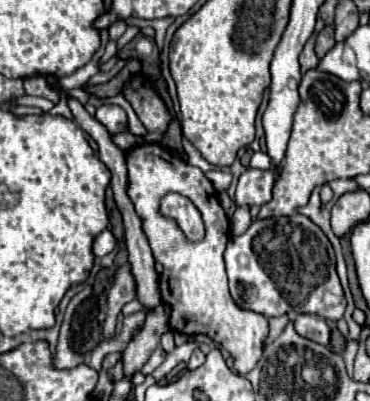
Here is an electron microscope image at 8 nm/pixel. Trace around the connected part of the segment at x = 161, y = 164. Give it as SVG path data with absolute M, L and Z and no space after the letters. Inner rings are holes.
M144 143L134 147L132 151L128 151L126 155L128 161L128 195L136 207L136 213L142 219L142 227L144 233L150 241L154 259L160 261L164 265L164 275L162 275L162 301L170 305L170 327L178 333L186 333L186 335L208 335L212 341L216 341L218 345L222 345L224 349L228 349L232 353L232 357L236 359L234 367L240 375L246 375L250 369L254 369L254 365L258 363L258 359L262 357L262 347L264 341L268 337L268 319L254 313L254 311L246 311L240 309L228 291L228 277L226 277L226 269L224 269L224 249L228 243L228 217L224 215L224 209L218 203L218 193L214 193L212 183L204 177L204 173L198 167L188 165L182 157L170 153L168 149L164 149L158 143ZM166 193L180 193L184 197L188 197L196 209L200 211L204 225L206 225L206 237L198 243L190 243L182 231L178 229L178 223L170 217L164 217L160 213L160 199Z

